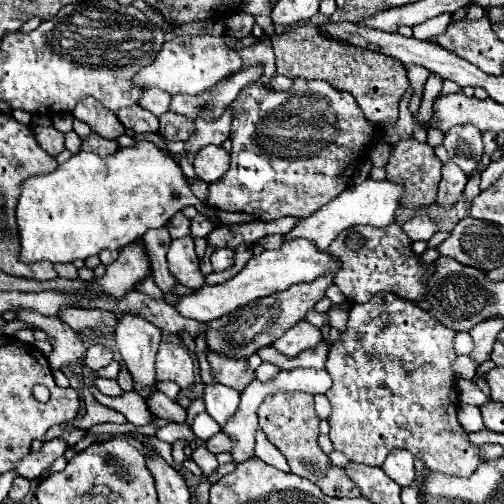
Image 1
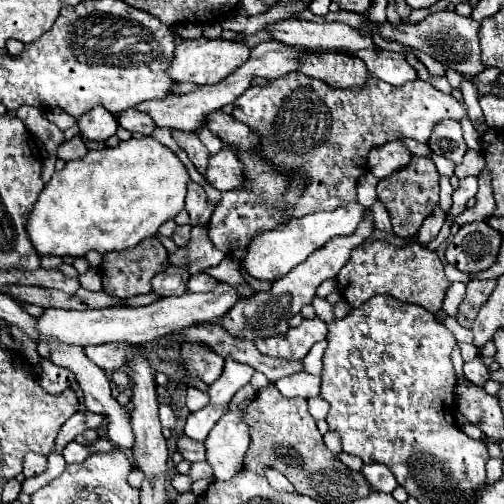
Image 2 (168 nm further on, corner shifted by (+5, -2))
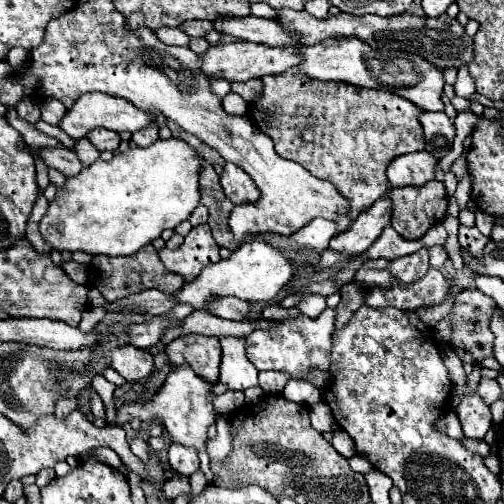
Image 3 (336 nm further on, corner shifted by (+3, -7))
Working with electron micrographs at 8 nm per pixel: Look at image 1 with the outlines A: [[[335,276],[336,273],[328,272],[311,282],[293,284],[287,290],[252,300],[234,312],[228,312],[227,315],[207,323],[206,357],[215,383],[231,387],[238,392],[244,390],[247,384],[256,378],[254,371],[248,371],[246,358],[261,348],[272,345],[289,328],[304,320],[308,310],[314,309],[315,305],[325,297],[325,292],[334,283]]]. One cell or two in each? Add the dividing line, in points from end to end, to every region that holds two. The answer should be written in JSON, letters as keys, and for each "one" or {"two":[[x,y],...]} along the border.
{"A":{"two":[[208,351],[212,350],[231,357],[245,359]]}}

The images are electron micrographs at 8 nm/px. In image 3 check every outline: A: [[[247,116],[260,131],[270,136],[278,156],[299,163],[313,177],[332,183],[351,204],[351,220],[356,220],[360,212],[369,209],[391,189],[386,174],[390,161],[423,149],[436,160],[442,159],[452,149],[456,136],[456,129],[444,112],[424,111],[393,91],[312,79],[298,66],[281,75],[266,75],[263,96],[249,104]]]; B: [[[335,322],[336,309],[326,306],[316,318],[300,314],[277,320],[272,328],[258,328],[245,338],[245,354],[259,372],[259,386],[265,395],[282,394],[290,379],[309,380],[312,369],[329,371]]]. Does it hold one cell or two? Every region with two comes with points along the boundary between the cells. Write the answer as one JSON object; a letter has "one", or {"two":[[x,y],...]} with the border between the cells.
{"A":{"two":[[423,110],[418,115],[418,122],[423,133],[424,148]]},"B":{"two":[[259,372],[261,370],[281,370],[291,378]]}}

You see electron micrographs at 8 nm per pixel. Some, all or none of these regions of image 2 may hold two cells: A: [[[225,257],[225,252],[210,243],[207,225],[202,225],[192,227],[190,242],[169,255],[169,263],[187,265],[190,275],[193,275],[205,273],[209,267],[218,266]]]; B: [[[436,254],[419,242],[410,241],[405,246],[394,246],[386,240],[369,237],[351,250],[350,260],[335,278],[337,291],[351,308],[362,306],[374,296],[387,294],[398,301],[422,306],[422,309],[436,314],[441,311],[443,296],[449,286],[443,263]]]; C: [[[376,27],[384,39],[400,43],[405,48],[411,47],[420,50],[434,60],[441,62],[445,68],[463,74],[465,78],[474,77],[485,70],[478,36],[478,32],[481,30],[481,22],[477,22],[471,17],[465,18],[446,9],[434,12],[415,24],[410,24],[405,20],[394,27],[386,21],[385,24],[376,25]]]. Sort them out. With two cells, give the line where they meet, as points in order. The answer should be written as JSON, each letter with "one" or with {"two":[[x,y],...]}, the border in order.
{"A":"one","B":"one","C":"one"}

